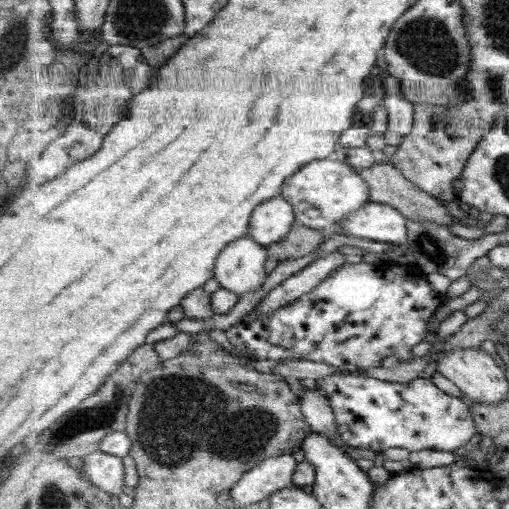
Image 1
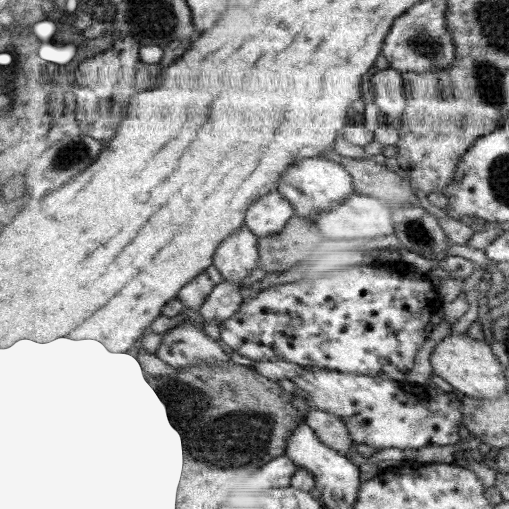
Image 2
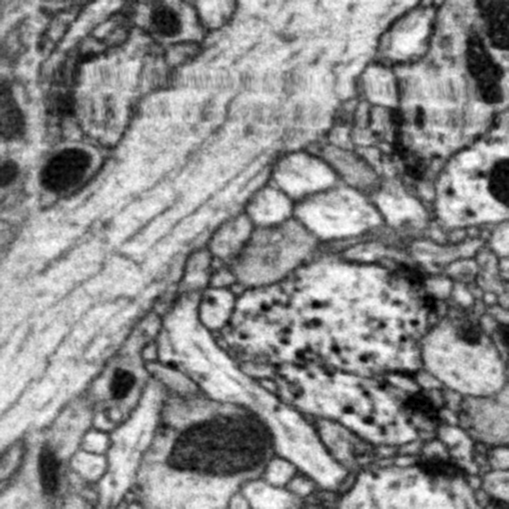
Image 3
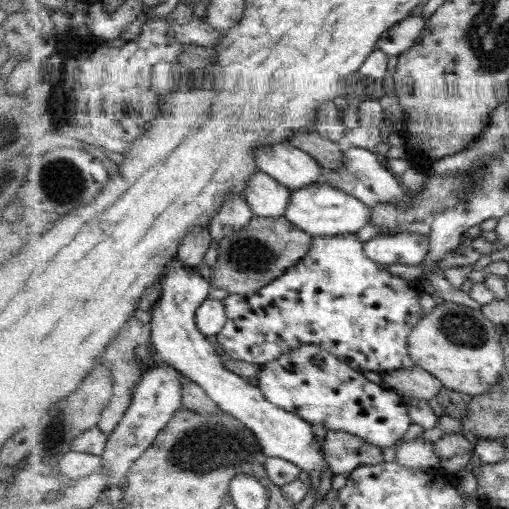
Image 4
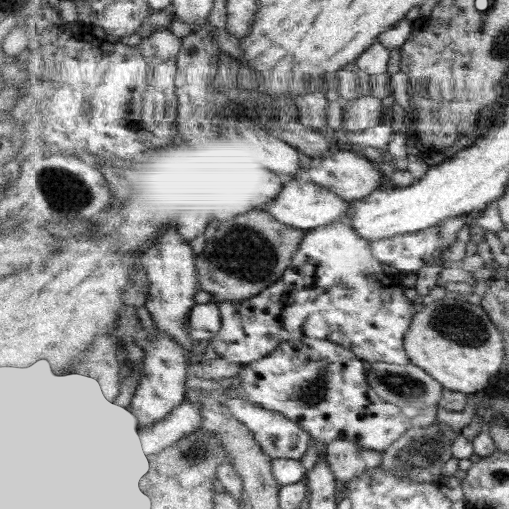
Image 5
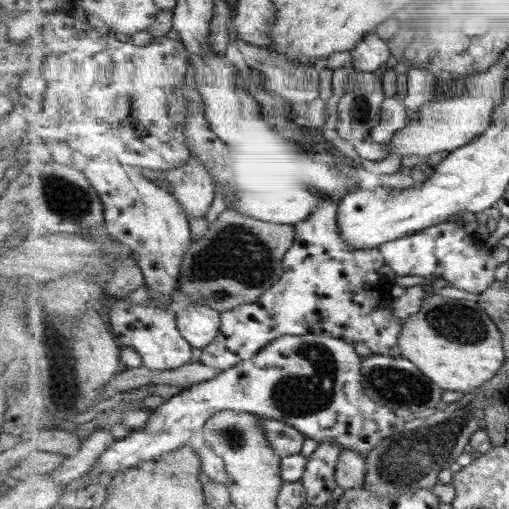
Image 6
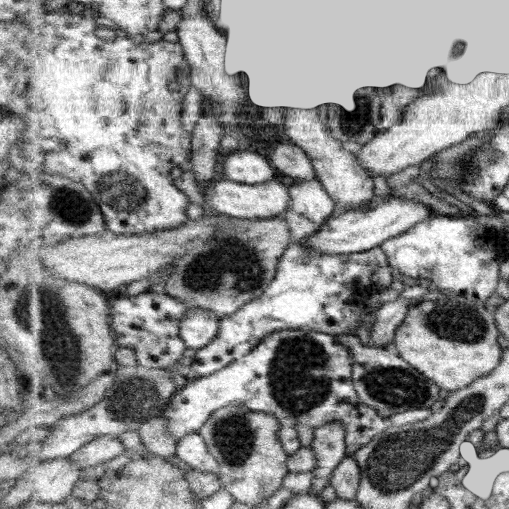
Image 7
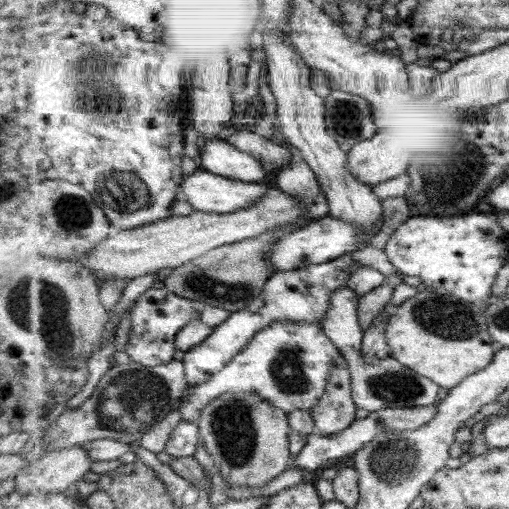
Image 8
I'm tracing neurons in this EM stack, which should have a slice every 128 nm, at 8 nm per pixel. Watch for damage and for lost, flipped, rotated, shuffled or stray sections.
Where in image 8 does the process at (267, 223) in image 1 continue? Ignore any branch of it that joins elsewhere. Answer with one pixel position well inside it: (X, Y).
(218, 155)

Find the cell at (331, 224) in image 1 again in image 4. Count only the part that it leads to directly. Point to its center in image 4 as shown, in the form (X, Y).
(294, 167)

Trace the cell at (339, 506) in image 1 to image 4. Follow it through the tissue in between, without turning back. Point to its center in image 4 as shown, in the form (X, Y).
(175, 333)

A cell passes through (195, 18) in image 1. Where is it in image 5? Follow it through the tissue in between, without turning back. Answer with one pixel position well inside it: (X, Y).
(242, 2)

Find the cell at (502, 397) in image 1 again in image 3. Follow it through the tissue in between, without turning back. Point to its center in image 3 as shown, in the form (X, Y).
(459, 352)

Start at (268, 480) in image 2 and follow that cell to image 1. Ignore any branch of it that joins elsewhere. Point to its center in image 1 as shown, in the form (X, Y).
(274, 475)

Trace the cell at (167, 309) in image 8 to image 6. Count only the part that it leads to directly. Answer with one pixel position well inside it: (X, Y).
(154, 332)

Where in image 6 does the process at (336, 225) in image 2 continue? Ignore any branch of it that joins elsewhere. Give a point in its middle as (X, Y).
(287, 203)

